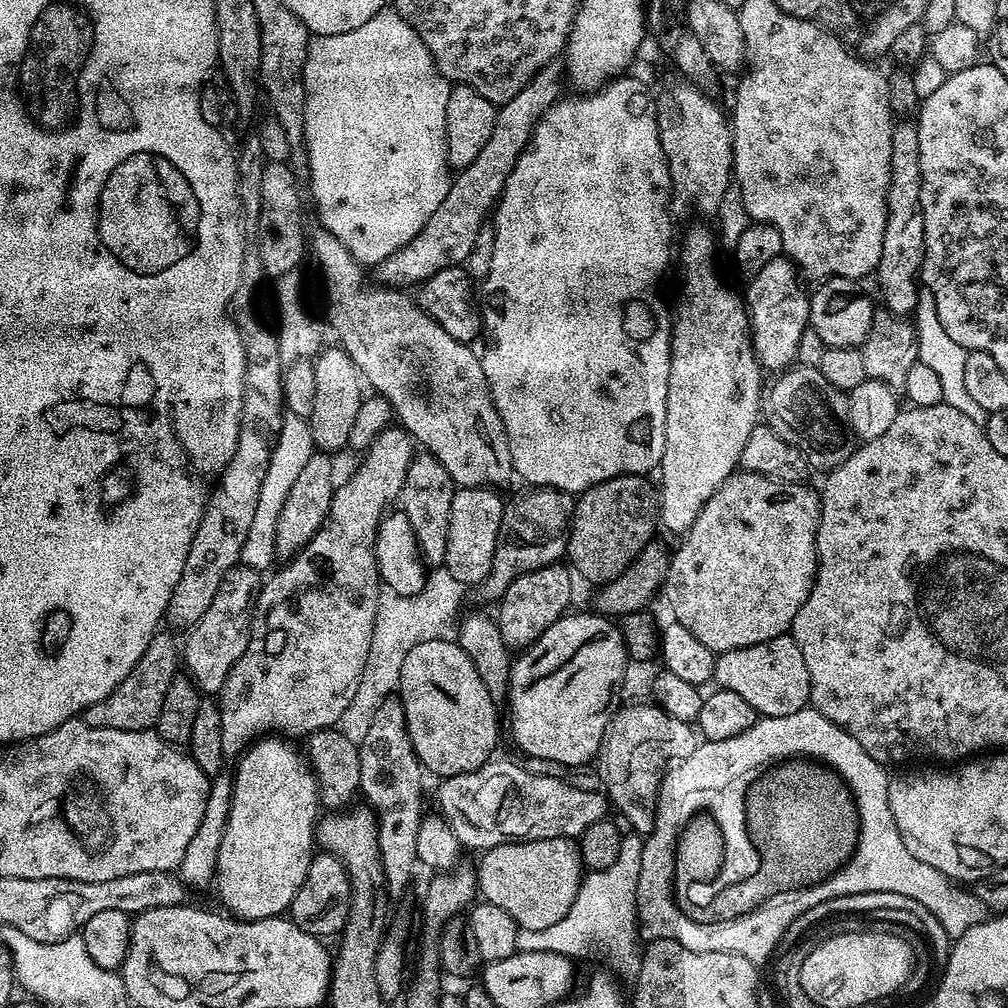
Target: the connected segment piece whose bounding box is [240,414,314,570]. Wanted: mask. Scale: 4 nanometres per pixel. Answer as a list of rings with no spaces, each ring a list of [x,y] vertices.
[[[285,415],[276,445],[270,454],[266,472],[262,478],[257,509],[254,510],[254,522],[246,534],[246,542],[240,551],[240,560],[247,567],[257,570],[273,567],[272,560],[274,561],[276,556],[276,527],[278,526],[278,514],[282,514],[282,502],[286,502],[286,494],[290,494],[290,486],[294,486],[294,481],[302,471],[302,466],[310,462],[313,453],[311,423],[302,416]]]

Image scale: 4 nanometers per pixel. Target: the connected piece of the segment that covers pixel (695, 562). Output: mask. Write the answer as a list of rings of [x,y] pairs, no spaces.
[[[737,470],[731,476],[718,486],[718,490],[708,499],[706,506],[694,518],[694,522],[689,526],[687,532],[683,533],[680,545],[677,546],[676,552],[671,553],[668,561],[668,573],[664,579],[662,596],[668,599],[668,608],[672,611],[671,619],[675,623],[686,626],[702,646],[706,646],[713,654],[738,650],[746,646],[754,646],[766,642],[770,638],[778,638],[785,635],[791,629],[794,618],[798,610],[806,602],[806,598],[812,589],[812,583],[816,581],[816,527],[820,525],[820,498],[815,491],[811,492],[804,482],[789,482],[786,480],[772,480],[762,474],[745,472]]]

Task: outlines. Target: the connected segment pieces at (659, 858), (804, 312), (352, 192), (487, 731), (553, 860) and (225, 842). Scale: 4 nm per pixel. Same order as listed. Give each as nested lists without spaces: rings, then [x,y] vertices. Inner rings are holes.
[[[809,706],[798,710],[794,714],[785,716],[765,716],[757,719],[756,723],[750,726],[742,734],[734,738],[725,740],[704,740],[697,743],[694,754],[690,754],[685,760],[681,760],[669,767],[660,781],[660,795],[656,798],[656,821],[654,830],[644,840],[644,849],[641,858],[642,890],[656,890],[656,886],[664,886],[668,882],[666,876],[670,876],[670,856],[672,856],[672,844],[674,844],[674,834],[678,826],[686,820],[686,824],[694,822],[698,816],[711,820],[714,830],[720,834],[720,839],[728,840],[728,832],[732,828],[744,828],[744,840],[752,840],[752,832],[748,832],[748,796],[752,796],[752,788],[764,780],[764,776],[772,776],[780,762],[804,762],[806,754],[816,754],[820,758],[826,758],[834,766],[838,766],[846,774],[846,788],[854,800],[856,814],[860,820],[860,830],[856,834],[856,842],[852,842],[851,851],[844,860],[840,861],[831,872],[820,876],[820,880],[808,880],[808,884],[792,884],[792,888],[781,888],[780,891],[772,892],[771,896],[764,896],[756,904],[742,911],[742,920],[738,928],[734,926],[728,930],[728,944],[726,952],[730,954],[742,954],[754,965],[763,965],[763,960],[771,961],[774,956],[775,947],[778,946],[783,932],[790,926],[796,915],[809,910],[816,903],[824,902],[828,898],[836,898],[838,895],[866,894],[867,892],[884,891],[893,892],[896,895],[904,895],[906,900],[920,903],[933,915],[935,922],[941,923],[945,927],[946,934],[951,938],[966,934],[970,926],[978,926],[986,919],[989,919],[990,909],[987,904],[979,900],[975,891],[966,892],[959,883],[953,882],[947,876],[937,870],[934,866],[926,866],[926,862],[918,862],[910,850],[906,850],[906,842],[902,842],[902,834],[898,834],[898,826],[894,822],[894,814],[890,814],[890,802],[888,801],[889,773],[886,774],[885,765],[880,761],[870,758],[862,746],[846,730],[842,730],[834,722],[830,722],[817,712],[815,708]],[[656,864],[662,870],[656,878]],[[772,906],[781,908],[781,912],[776,912],[772,916]]]
[[[783,255],[774,258],[774,262],[762,266],[758,274],[747,281],[748,296],[746,292],[746,307],[748,309],[748,322],[752,334],[752,348],[756,351],[756,358],[761,369],[768,368],[773,374],[789,367],[796,360],[798,342],[808,327],[808,305],[810,296],[802,285],[796,281],[797,269],[791,260]]]
[[[385,10],[374,14],[370,22],[358,26],[358,30],[346,30],[346,34],[333,36],[312,36],[308,41],[308,57],[304,67],[304,149],[308,151],[307,183],[312,183],[312,200],[316,203],[316,212],[320,215],[319,227],[334,234],[346,250],[352,252],[359,264],[375,266],[393,256],[402,246],[419,234],[422,226],[430,222],[430,214],[438,210],[442,198],[446,198],[450,183],[450,165],[448,162],[448,143],[446,142],[446,102],[450,102],[453,85],[439,72],[432,61],[430,50],[418,38],[418,34],[394,10]]]
[[[435,639],[414,646],[402,662],[398,699],[404,706],[404,717],[410,734],[410,742],[418,754],[420,763],[436,778],[457,776],[463,772],[473,772],[487,764],[496,748],[496,735],[500,728],[496,725],[498,706],[491,701],[486,686],[475,670],[473,662],[463,652],[460,645],[451,639]]]
[[[559,836],[545,840],[521,840],[519,844],[499,844],[483,853],[475,865],[478,892],[487,903],[502,906],[517,928],[543,930],[558,922],[570,910],[582,879],[577,845]]]
[[[261,738],[248,745],[239,757],[240,769],[234,772],[232,781],[232,809],[226,822],[226,830],[222,834],[222,846],[218,850],[214,888],[220,891],[220,900],[228,906],[227,911],[233,917],[242,920],[265,920],[271,916],[287,913],[294,902],[294,894],[298,894],[298,886],[302,886],[302,878],[306,878],[306,870],[310,870],[310,862],[317,847],[316,826],[322,812],[320,791],[316,785],[316,773],[309,767],[309,762],[302,755],[301,749],[296,749],[295,743],[284,738]]]

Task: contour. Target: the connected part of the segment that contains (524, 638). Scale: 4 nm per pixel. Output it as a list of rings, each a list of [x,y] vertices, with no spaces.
[[[549,566],[522,574],[514,578],[514,582],[510,582],[504,595],[499,597],[498,623],[501,637],[509,649],[523,650],[531,646],[555,620],[569,611],[568,603],[572,600],[572,580],[568,577],[569,569],[560,567]]]

